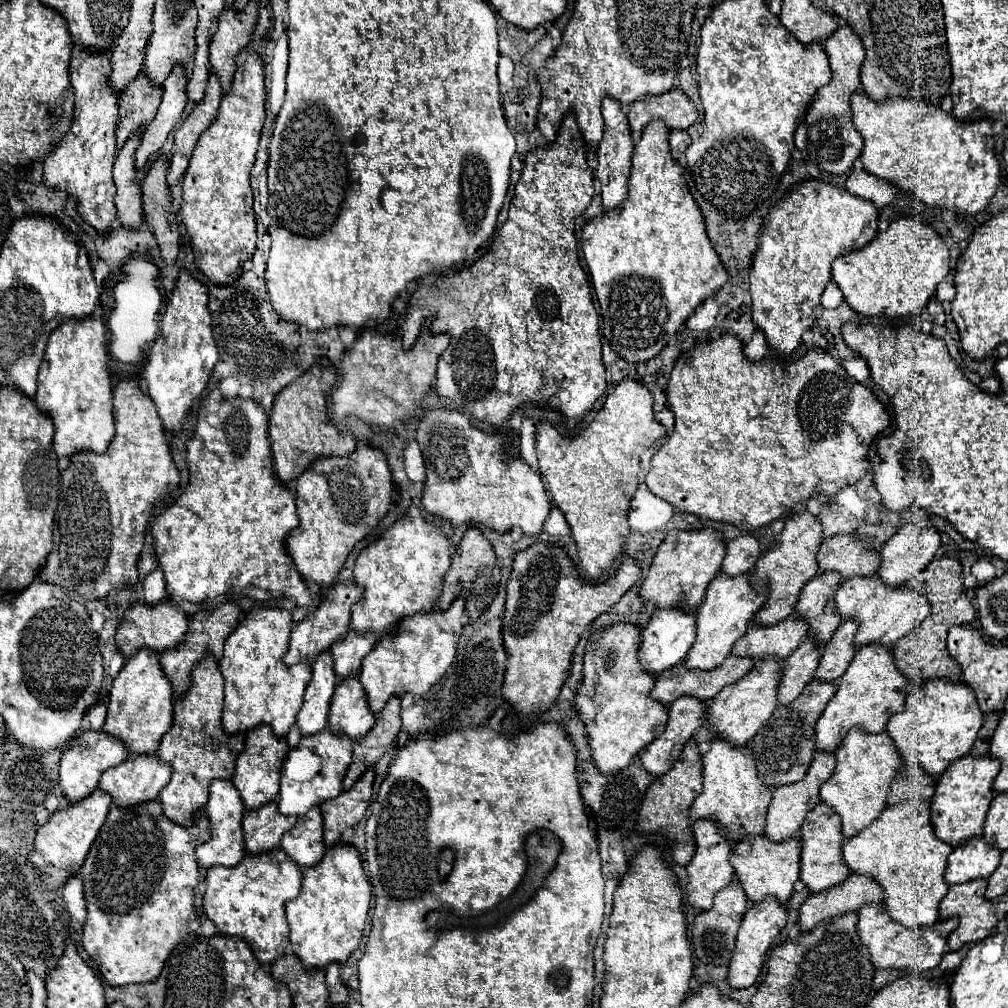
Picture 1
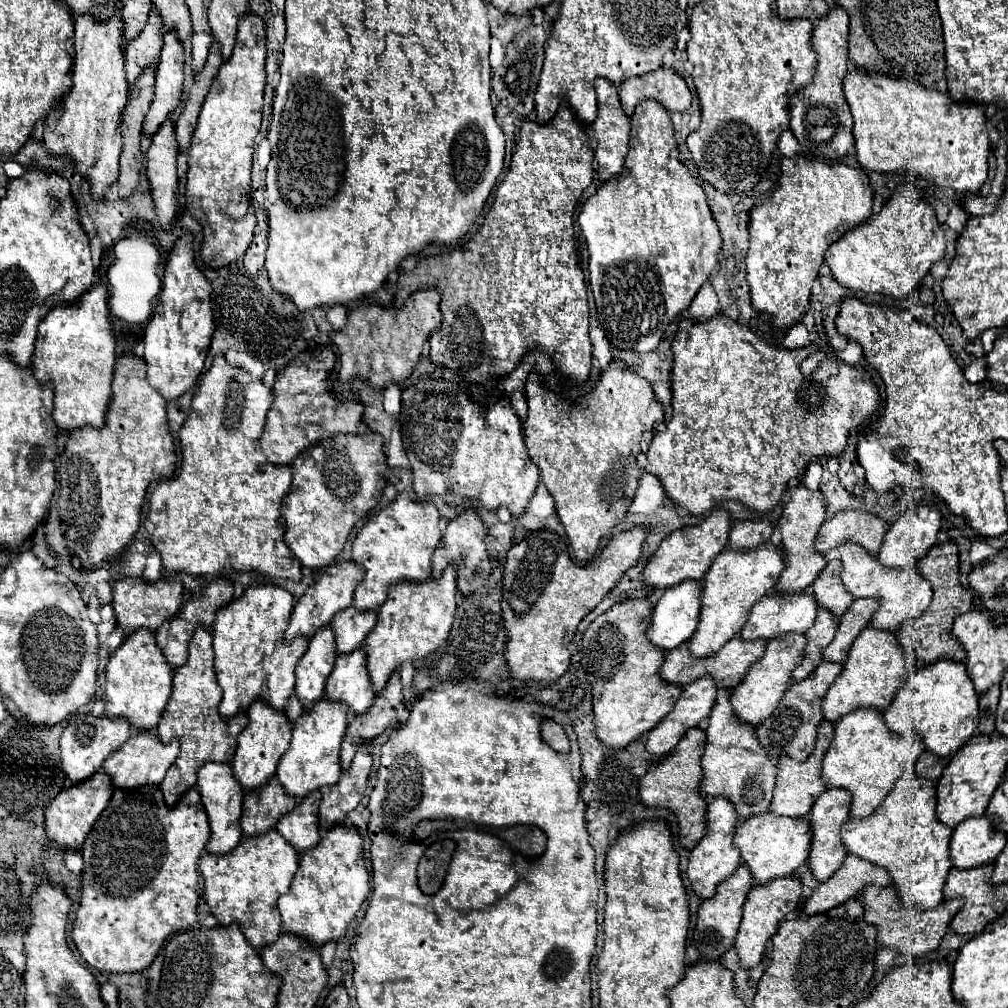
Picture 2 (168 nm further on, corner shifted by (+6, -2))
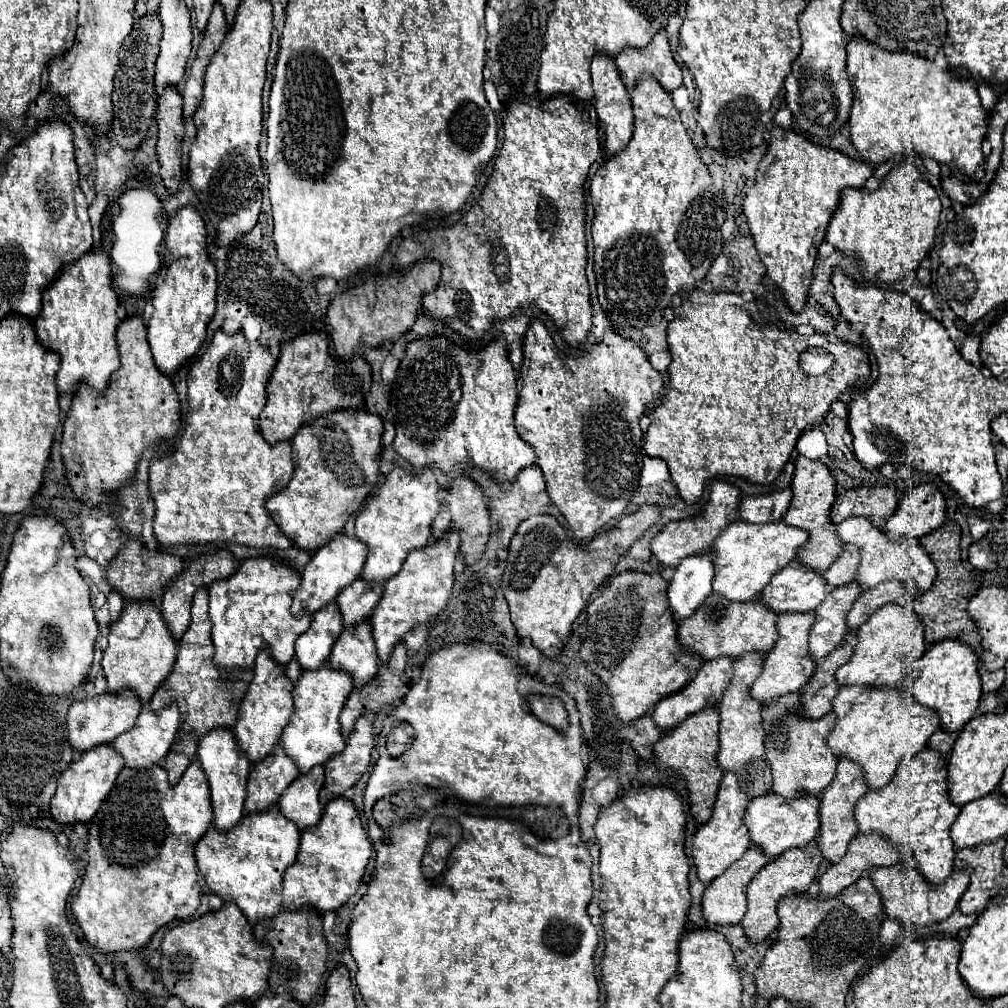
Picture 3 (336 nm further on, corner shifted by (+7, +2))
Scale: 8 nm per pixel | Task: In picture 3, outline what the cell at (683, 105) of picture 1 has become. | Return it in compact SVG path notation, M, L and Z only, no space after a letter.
M661 29L651 39L651 43L643 49L627 47L625 51L621 51L615 57L615 63L617 63L617 69L621 73L621 79L627 87L627 91L631 91L635 87L637 79L643 73L653 75L667 91L673 91L683 83L681 67L675 63L673 55L671 55L665 29Z

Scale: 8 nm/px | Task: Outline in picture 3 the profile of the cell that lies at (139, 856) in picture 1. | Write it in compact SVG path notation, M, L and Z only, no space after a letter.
M193 759L193 763L187 767L187 771L183 773L181 781L177 785L169 785L167 781L167 775L165 775L165 769L161 765L157 767L147 767L147 769L129 769L125 767L113 789L109 791L109 795L105 797L105 801L101 803L99 811L95 813L95 817L87 823L89 827L89 843L87 843L87 867L85 867L85 875L83 875L83 883L79 887L79 891L73 895L71 899L71 909L73 909L73 915L79 923L79 927L83 929L87 941L103 951L103 953L113 953L113 951L129 951L129 949L141 949L149 939L151 935L167 925L169 921L175 921L175 919L189 919L191 915L195 915L197 907L199 907L199 899L201 899L201 887L197 883L197 865L195 865L195 853L193 853L193 847L195 843L201 839L201 835L205 835L205 831L211 827L211 821L213 821L213 809L211 809L211 803L209 803L209 783L205 783L205 773L201 771L201 763L197 763L197 759Z

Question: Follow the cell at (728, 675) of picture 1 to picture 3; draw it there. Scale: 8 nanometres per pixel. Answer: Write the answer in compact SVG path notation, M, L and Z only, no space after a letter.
M711 593L709 599L705 599L701 605L703 607L697 609L693 617L685 619L685 623L679 627L679 643L687 651L703 659L713 659L719 655L729 655L735 659L751 651L769 653L769 649L775 645L777 615L773 615L773 611L765 611L757 599L749 603L729 603L729 599L721 599L721 595Z

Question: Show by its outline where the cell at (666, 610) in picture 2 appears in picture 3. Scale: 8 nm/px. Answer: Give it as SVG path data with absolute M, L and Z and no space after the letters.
M713 547L707 553L697 553L681 559L669 581L669 605L673 617L681 623L711 595L713 581Z

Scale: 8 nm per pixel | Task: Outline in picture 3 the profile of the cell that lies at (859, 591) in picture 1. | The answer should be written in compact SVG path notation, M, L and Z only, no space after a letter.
M849 517L843 519L843 523L837 523L837 535L843 543L855 543L861 549L861 567L857 571L857 581L863 589L871 589L883 581L897 579L901 583L917 583L919 593L927 591L935 579L935 563L927 555L927 551L921 547L919 537L907 535L899 541L889 541L887 535L883 535L885 529L877 529L877 525L869 517Z

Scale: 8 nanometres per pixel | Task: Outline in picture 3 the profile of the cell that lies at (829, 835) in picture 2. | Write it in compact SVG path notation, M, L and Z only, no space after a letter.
M839 759L837 775L821 795L821 829L817 835L819 849L829 863L837 863L845 855L849 841L857 835L857 821L853 819L853 809L859 797L863 797L867 791L869 787L865 787L865 779L861 779L861 767L857 767L857 763L849 763L849 759Z

